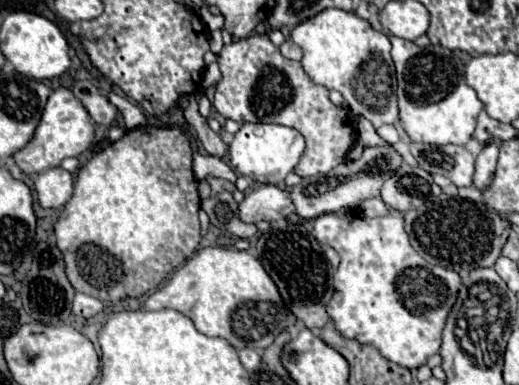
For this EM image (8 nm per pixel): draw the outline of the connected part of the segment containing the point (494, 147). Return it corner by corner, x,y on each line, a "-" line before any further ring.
488,142
482,146
480,154
476,156
476,174
474,174
476,188
484,190
492,182
498,152
500,152
500,142

